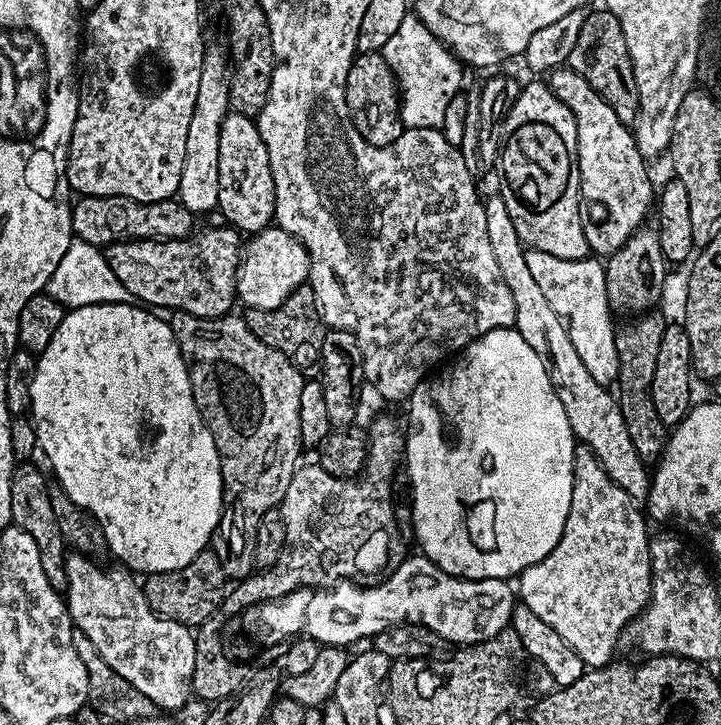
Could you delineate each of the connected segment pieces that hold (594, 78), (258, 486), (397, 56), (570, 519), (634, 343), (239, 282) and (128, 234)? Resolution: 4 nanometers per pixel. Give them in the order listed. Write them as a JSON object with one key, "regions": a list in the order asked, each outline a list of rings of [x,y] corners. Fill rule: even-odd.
{"regions":[[[[607,10],[589,11],[586,22],[582,22],[582,30],[578,34],[578,42],[574,42],[574,50],[570,50],[567,67],[576,71],[579,76],[590,82],[592,89],[604,99],[618,114],[624,124],[635,125],[638,94],[634,86],[634,74],[630,54],[626,50],[626,38],[622,38],[622,26],[618,18]]],[[[173,311],[170,323],[182,358],[188,364],[188,377],[198,414],[214,438],[214,446],[220,459],[224,508],[220,512],[220,524],[210,541],[210,548],[216,553],[225,577],[229,581],[239,582],[253,575],[256,568],[254,530],[258,530],[262,514],[279,505],[280,499],[286,494],[286,486],[290,486],[290,478],[298,467],[296,459],[302,451],[298,401],[302,399],[302,386],[306,376],[278,350],[266,346],[266,342],[258,339],[248,328],[243,315],[192,316],[189,312]]],[[[407,14],[403,18],[400,27],[380,53],[396,76],[400,93],[401,125],[405,129],[426,127],[441,129],[448,102],[461,91],[464,70],[459,60],[414,14]]],[[[580,446],[574,458],[574,486],[570,498],[570,514],[566,514],[566,526],[558,546],[546,554],[540,562],[540,613],[538,618],[546,626],[554,626],[589,668],[603,668],[613,663],[612,651],[622,640],[622,633],[629,623],[643,612],[652,593],[652,574],[654,561],[650,558],[648,545],[650,533],[644,525],[646,516],[638,509],[637,501],[632,499],[622,486],[618,486],[606,474],[598,458],[588,448]]],[[[649,310],[641,315],[633,316],[623,321],[624,325],[616,328],[616,349],[618,350],[618,374],[614,385],[616,405],[622,410],[622,422],[626,422],[626,434],[630,434],[630,442],[634,442],[634,450],[645,462],[659,460],[661,452],[668,444],[670,435],[669,425],[658,418],[654,410],[654,398],[652,397],[652,379],[654,378],[654,366],[658,362],[658,346],[662,343],[665,317],[659,316],[659,311]]],[[[279,226],[263,228],[251,237],[252,240],[243,245],[240,257],[240,267],[236,269],[236,294],[239,303],[244,303],[245,309],[257,308],[258,310],[274,310],[286,300],[296,288],[301,287],[308,278],[308,257],[304,245],[292,237],[286,230]]],[[[80,196],[71,205],[72,235],[77,240],[107,246],[119,240],[183,238],[193,231],[194,214],[179,199],[138,202],[121,196]]]]}

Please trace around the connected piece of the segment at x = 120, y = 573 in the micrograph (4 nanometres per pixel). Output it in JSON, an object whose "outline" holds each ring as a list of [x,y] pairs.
{"outline":[[[80,550],[65,555],[68,616],[75,631],[86,634],[86,638],[94,642],[94,650],[106,658],[106,666],[122,674],[134,690],[146,694],[157,709],[180,708],[188,696],[190,700],[192,675],[196,669],[193,629],[173,620],[161,620],[150,602],[146,602],[137,577],[123,566],[115,567],[99,568],[88,554]]]}

